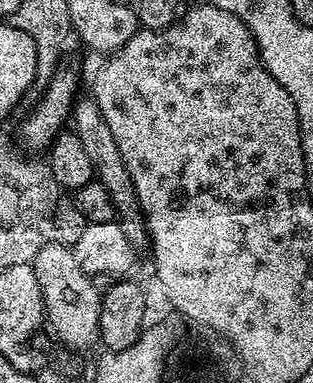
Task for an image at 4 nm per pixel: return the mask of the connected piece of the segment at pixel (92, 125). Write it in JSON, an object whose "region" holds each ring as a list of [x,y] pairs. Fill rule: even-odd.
{"region":[[[76,99],[73,105],[73,131],[77,134],[77,138],[81,138],[81,146],[85,149],[89,162],[93,162],[95,179],[101,182],[101,186],[105,186],[105,190],[109,190],[113,198],[115,215],[121,230],[125,230],[125,238],[129,238],[129,242],[137,250],[146,249],[149,244],[147,222],[143,219],[143,212],[139,209],[139,199],[135,193],[131,175],[125,166],[121,150],[117,146],[117,138],[113,138],[113,130],[109,130],[94,99]]]}

